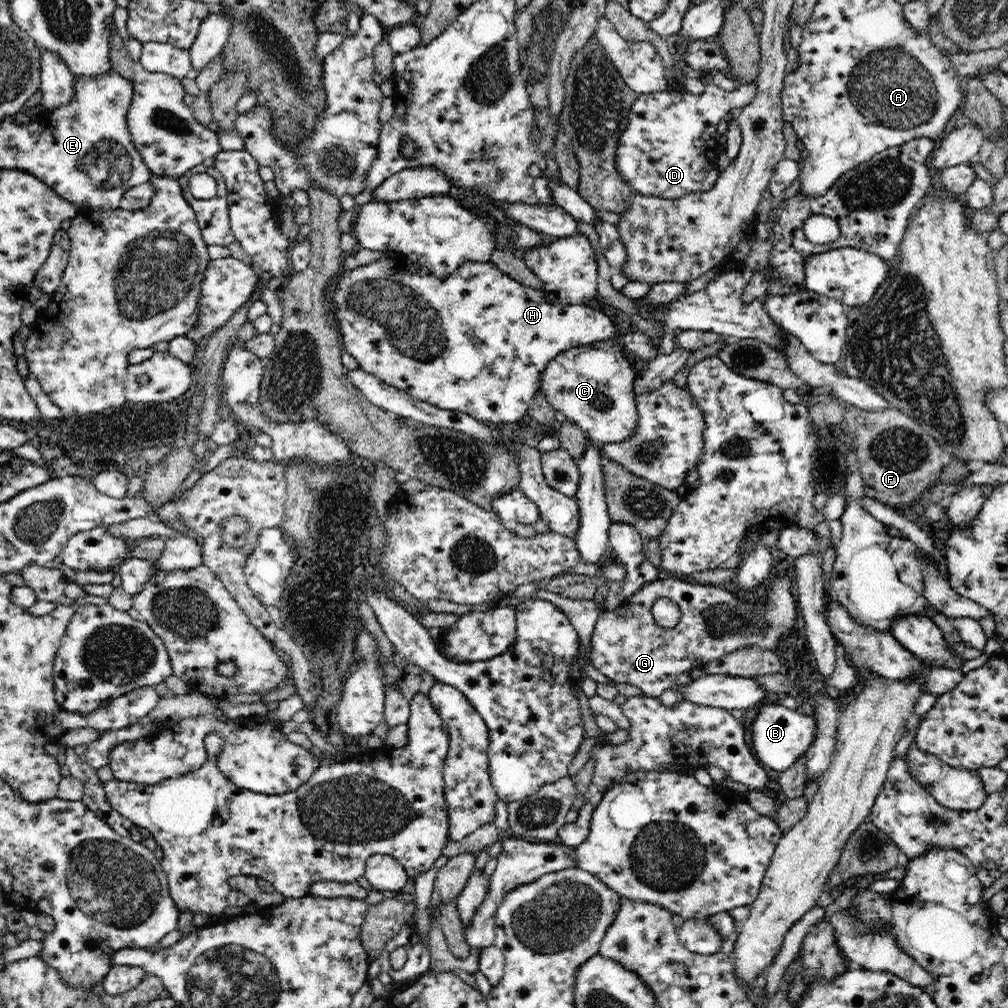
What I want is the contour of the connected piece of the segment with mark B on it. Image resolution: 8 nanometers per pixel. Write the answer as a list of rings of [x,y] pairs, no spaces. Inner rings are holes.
[[[772,702],[751,713],[748,729],[753,752],[756,753],[758,761],[762,767],[776,775],[791,771],[795,762],[809,750],[809,746],[816,739],[817,720],[814,720],[813,715],[799,714],[778,702]]]

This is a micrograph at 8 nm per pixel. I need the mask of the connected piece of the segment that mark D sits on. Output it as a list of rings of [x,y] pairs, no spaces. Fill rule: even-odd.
[[[756,81],[741,84],[733,91],[709,83],[699,95],[674,89],[639,95],[618,140],[615,168],[619,176],[640,196],[678,200],[690,192],[701,191],[708,172],[717,168],[719,155],[725,153],[725,140],[718,132],[718,123],[730,109],[750,104],[756,88]]]

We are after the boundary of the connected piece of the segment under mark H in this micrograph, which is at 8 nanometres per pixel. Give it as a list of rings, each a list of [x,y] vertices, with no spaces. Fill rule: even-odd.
[[[394,254],[394,257],[386,257],[384,260],[378,260],[378,262],[372,262],[372,264],[369,263],[363,266],[358,266],[354,269],[343,270],[340,274],[340,278],[338,278],[336,290],[334,290],[334,294],[332,294],[332,308],[334,307],[336,307],[336,312],[333,312],[332,310],[332,314],[336,314],[336,322],[337,324],[340,324],[340,330],[342,330],[342,334],[344,334],[344,340],[346,340],[345,350],[350,350],[349,354],[351,354],[357,360],[358,364],[360,364],[360,369],[362,369],[364,372],[367,372],[368,374],[371,374],[372,376],[375,376],[376,378],[379,378],[380,380],[383,380],[386,384],[396,387],[398,390],[407,392],[412,398],[415,398],[416,400],[426,401],[427,403],[430,403],[441,409],[460,411],[473,416],[481,422],[484,422],[485,420],[486,423],[498,422],[498,424],[500,424],[500,422],[519,422],[522,424],[527,419],[528,407],[530,404],[532,404],[532,400],[534,400],[534,396],[536,396],[536,392],[539,390],[539,381],[542,380],[542,377],[540,377],[542,376],[542,370],[546,368],[546,364],[548,364],[548,362],[550,362],[554,356],[558,356],[558,353],[566,352],[567,349],[574,348],[576,346],[592,344],[594,342],[612,338],[614,336],[614,332],[616,332],[616,328],[614,328],[612,320],[610,320],[606,314],[602,314],[602,312],[598,312],[598,310],[592,310],[592,307],[590,307],[589,304],[560,305],[550,303],[550,301],[545,298],[542,290],[526,287],[525,285],[518,283],[516,280],[510,278],[510,275],[502,273],[502,271],[500,271],[498,267],[489,260],[466,260],[460,264],[451,275],[448,275],[446,280],[440,280],[434,275],[430,274],[430,272],[428,272],[426,268],[422,267],[422,265],[408,261],[407,258],[403,255]]]

